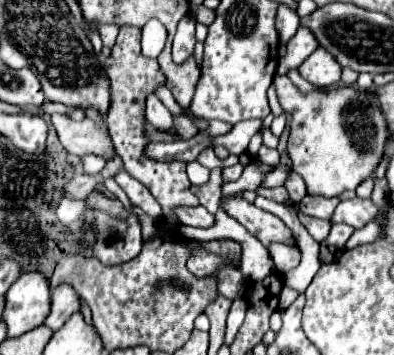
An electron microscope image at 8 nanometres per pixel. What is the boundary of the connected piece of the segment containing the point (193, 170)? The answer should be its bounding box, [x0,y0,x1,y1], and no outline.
[187,161,210,185]

